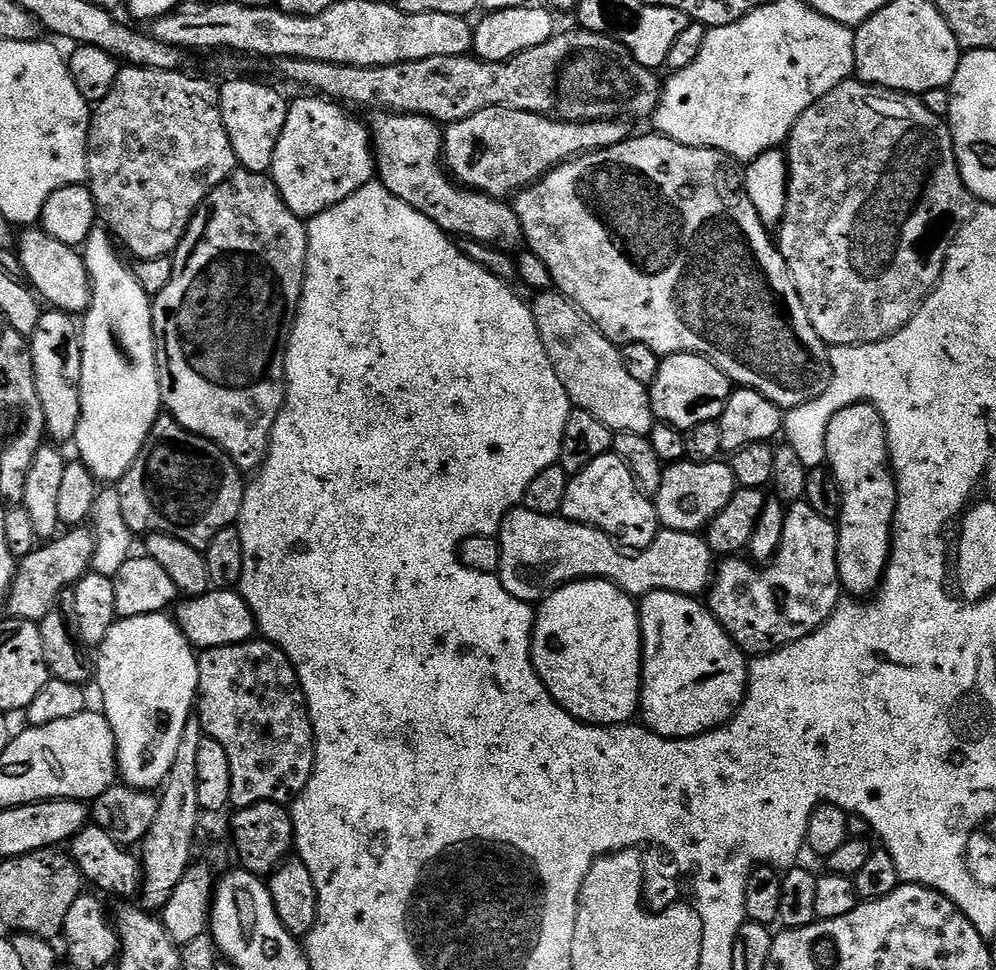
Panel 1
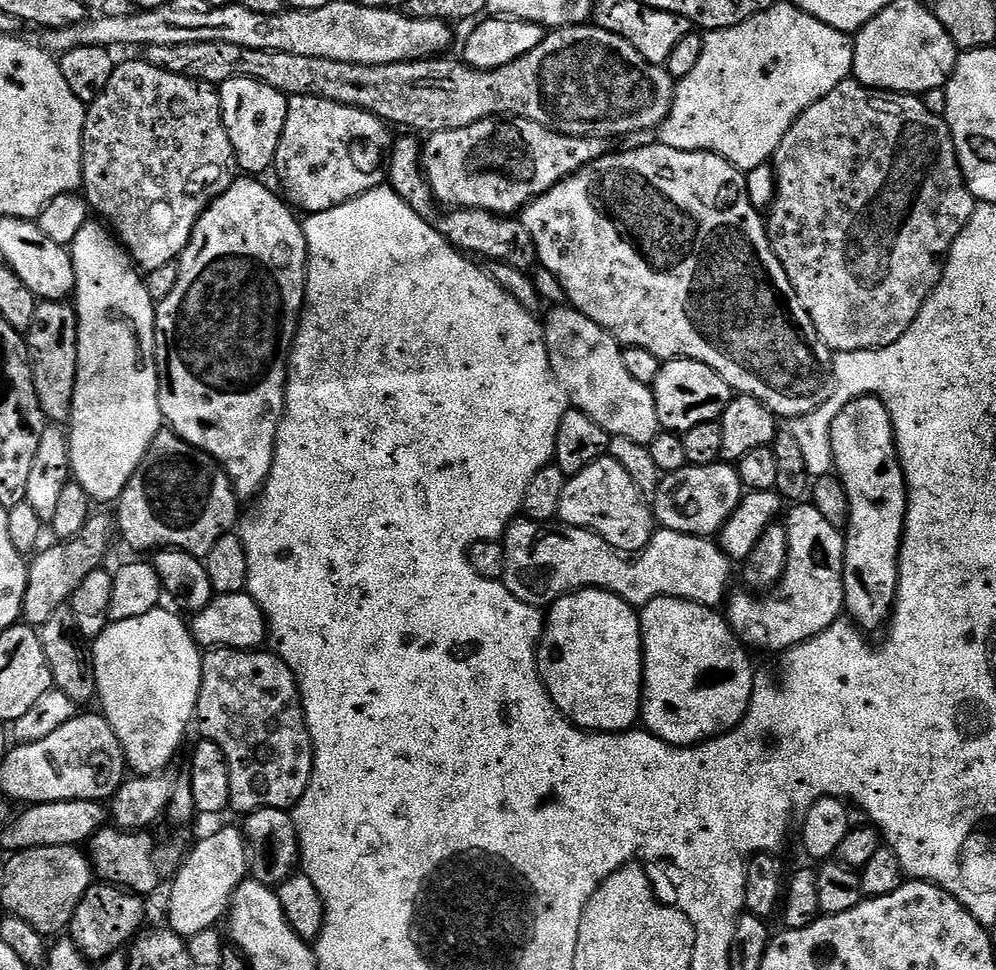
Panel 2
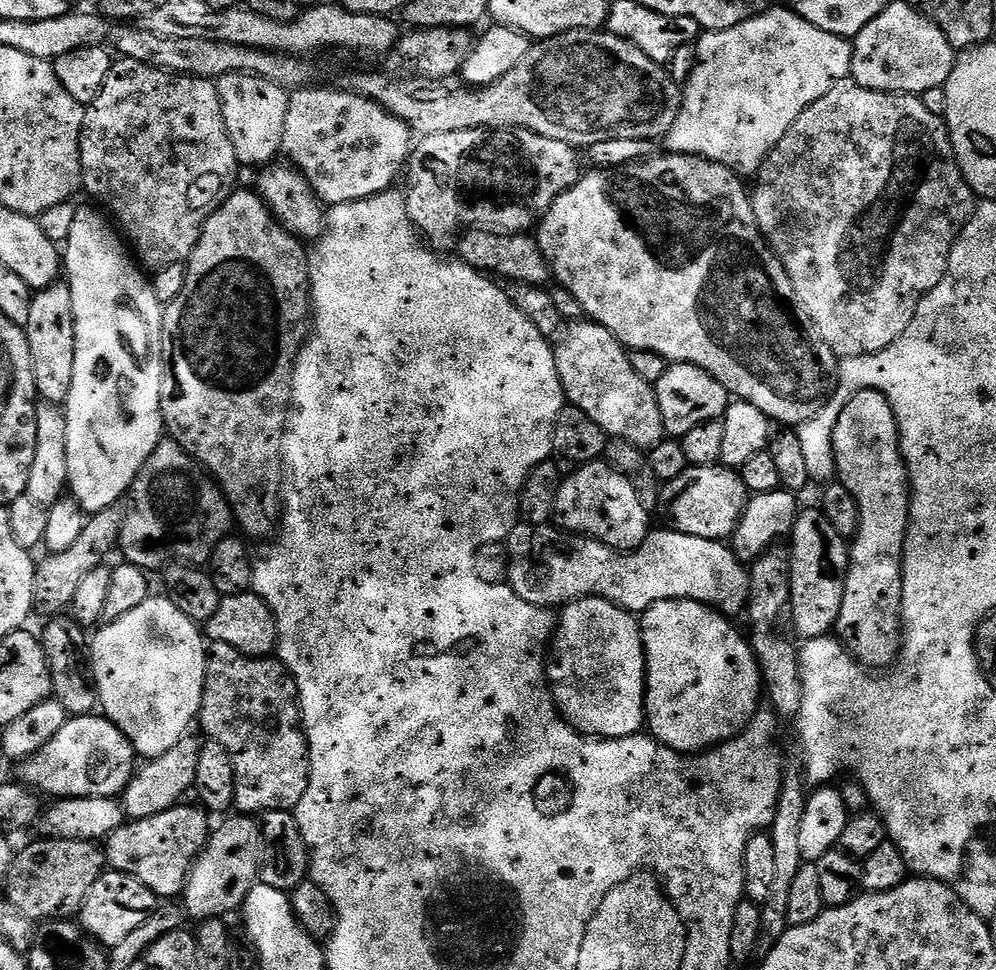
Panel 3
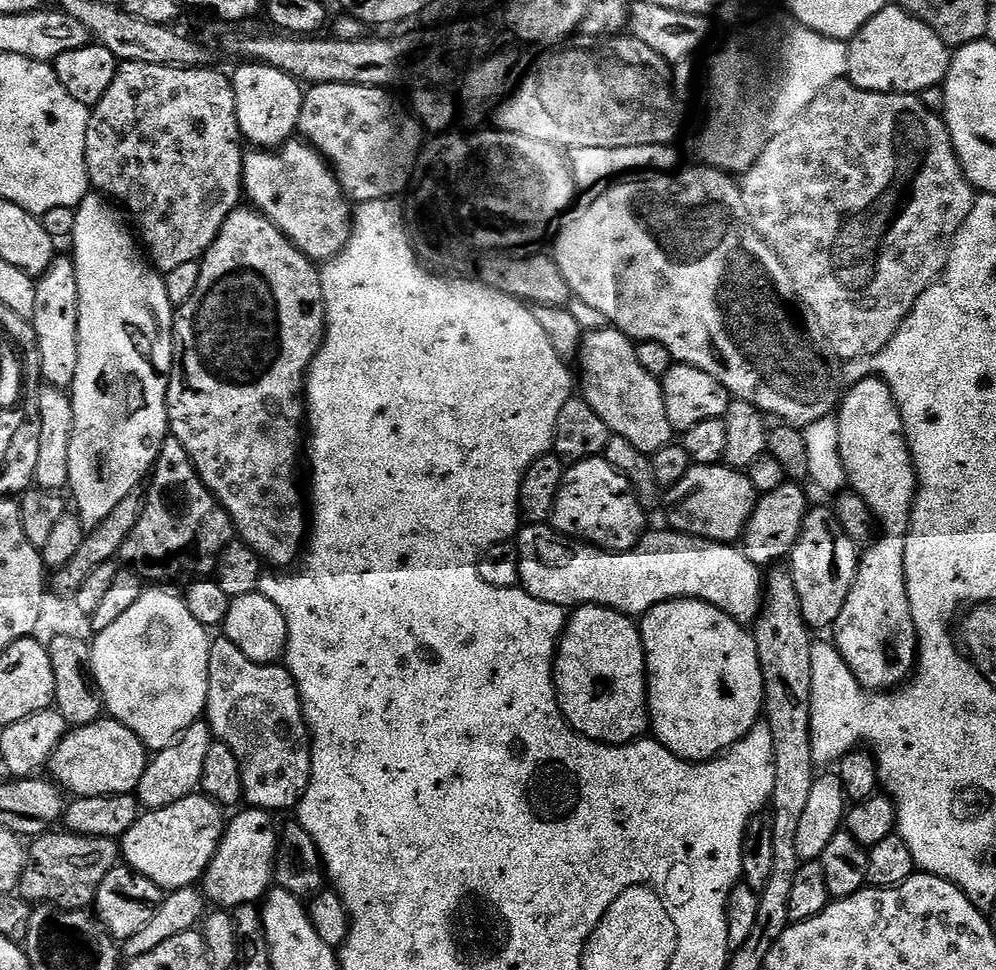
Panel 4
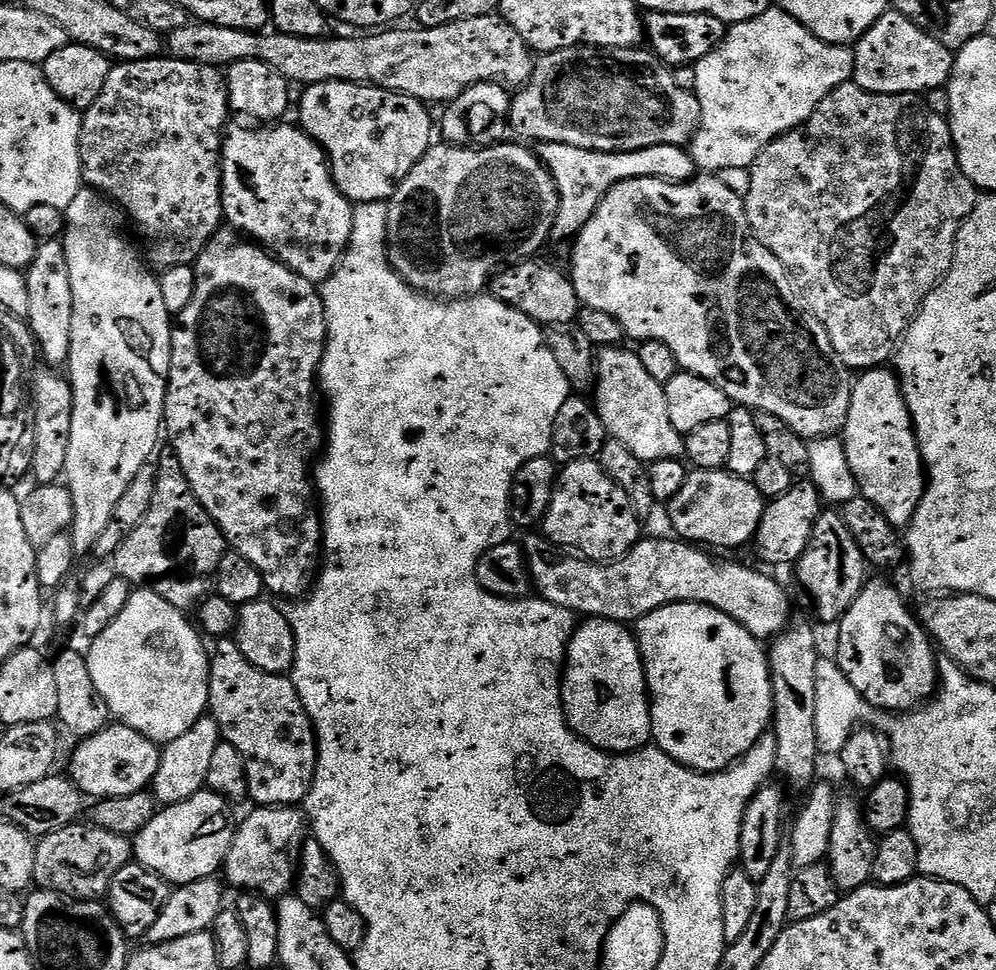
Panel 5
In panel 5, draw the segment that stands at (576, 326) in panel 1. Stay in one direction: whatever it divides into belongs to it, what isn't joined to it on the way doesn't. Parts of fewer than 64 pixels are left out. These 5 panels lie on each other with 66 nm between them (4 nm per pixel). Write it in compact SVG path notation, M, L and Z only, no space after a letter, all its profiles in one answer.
M628 346L599 349L596 357L596 387L594 407L602 426L611 439L622 442L634 453L634 458L650 465L662 458L681 459L684 456L684 436L670 422L664 385L659 384L642 367L639 355Z

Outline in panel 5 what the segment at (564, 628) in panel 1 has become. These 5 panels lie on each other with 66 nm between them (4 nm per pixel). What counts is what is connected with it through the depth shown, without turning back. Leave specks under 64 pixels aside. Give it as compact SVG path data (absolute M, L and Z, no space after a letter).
M588 618L577 627L568 644L568 653L564 655L560 697L569 726L587 744L613 754L637 752L640 748L649 747L652 740L652 706L648 679L644 673L644 660L640 656L640 643L629 625L619 624L617 620Z

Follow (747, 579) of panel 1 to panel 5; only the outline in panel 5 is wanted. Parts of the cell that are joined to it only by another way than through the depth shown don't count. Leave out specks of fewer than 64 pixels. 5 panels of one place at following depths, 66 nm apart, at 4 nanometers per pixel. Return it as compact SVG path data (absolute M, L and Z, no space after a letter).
M824 510L816 519L810 542L794 571L800 575L800 584L808 591L808 596L816 607L817 618L824 624L835 625L846 614L846 610L850 610L854 598L858 598L863 590L870 576L870 565L864 559L862 550L858 550L854 534L846 530L846 522L840 517L839 511Z

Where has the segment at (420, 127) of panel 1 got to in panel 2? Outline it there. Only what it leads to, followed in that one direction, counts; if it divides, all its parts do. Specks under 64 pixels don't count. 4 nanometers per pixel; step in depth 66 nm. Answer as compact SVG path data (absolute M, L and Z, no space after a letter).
M404 134L401 140L399 137L393 143L386 165L386 180L390 187L407 202L410 210L417 212L427 224L435 224L438 231L448 239L448 243L457 250L476 258L484 256L485 261L506 262L510 266L518 266L525 270L531 269L537 263L534 238L530 238L530 230L526 230L526 226L519 218L495 216L493 212L477 208L454 208L445 211L445 216L440 213L441 205L430 190L428 180L424 176L422 144L415 135Z

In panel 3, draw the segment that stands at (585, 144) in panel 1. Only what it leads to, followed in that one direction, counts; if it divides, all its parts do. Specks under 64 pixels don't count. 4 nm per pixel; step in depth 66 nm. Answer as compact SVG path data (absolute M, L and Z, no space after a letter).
M475 128L474 130L454 130L454 134L430 134L420 136L418 143L413 147L411 157L406 165L406 180L408 176L408 188L406 187L406 199L408 201L408 216L412 219L412 225L417 233L435 251L444 254L447 248L455 249L465 230L483 230L486 232L499 232L501 235L518 236L528 234L539 225L540 217L570 186L580 181L582 167L580 168L581 153L566 142L558 142L554 138L546 138L542 134L536 134L525 128Z

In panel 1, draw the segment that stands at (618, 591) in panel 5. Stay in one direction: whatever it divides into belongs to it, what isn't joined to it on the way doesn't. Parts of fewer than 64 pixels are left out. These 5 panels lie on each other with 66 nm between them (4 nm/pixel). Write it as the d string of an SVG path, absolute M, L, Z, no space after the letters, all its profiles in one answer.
M517 506L504 516L498 533L502 562L498 573L502 586L514 594L514 598L529 602L539 602L549 596L562 584L573 580L608 580L616 584L633 598L649 596L651 592L677 592L683 596L699 597L699 592L707 593L714 579L714 557L707 539L694 532L669 532L661 530L650 542L650 546L639 549L635 554L625 550L611 540L605 532L591 528L588 524L576 524L565 520L563 515L543 516L534 510Z

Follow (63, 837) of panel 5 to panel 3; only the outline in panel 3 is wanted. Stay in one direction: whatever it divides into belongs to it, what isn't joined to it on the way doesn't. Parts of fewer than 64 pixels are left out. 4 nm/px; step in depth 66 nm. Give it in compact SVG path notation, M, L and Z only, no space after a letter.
M39 839L13 855L6 898L14 902L26 918L37 922L75 917L82 902L86 902L86 894L106 870L105 849L90 840Z

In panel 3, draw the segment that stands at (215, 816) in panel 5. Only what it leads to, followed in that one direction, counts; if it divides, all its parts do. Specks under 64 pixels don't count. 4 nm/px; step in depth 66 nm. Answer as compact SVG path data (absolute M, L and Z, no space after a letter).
M188 802L166 810L162 814L154 814L154 818L128 820L114 834L110 834L106 841L106 864L111 871L130 874L130 878L138 878L138 882L146 882L150 890L158 898L176 898L184 891L184 883L192 872L192 864L199 858L201 850L208 845L210 835L209 813L203 807L191 808Z

